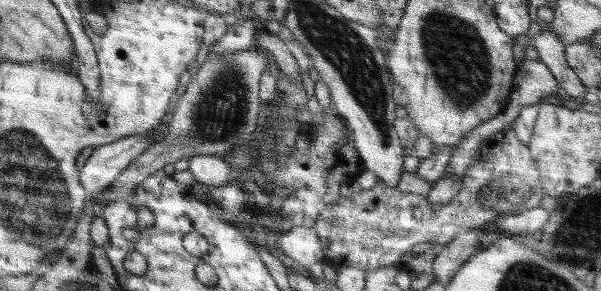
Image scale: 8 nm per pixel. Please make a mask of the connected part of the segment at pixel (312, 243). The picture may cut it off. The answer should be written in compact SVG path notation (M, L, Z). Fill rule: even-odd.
M297 226L281 236L281 248L288 261L293 260L303 270L326 260L327 251L323 251L319 239L313 226Z

